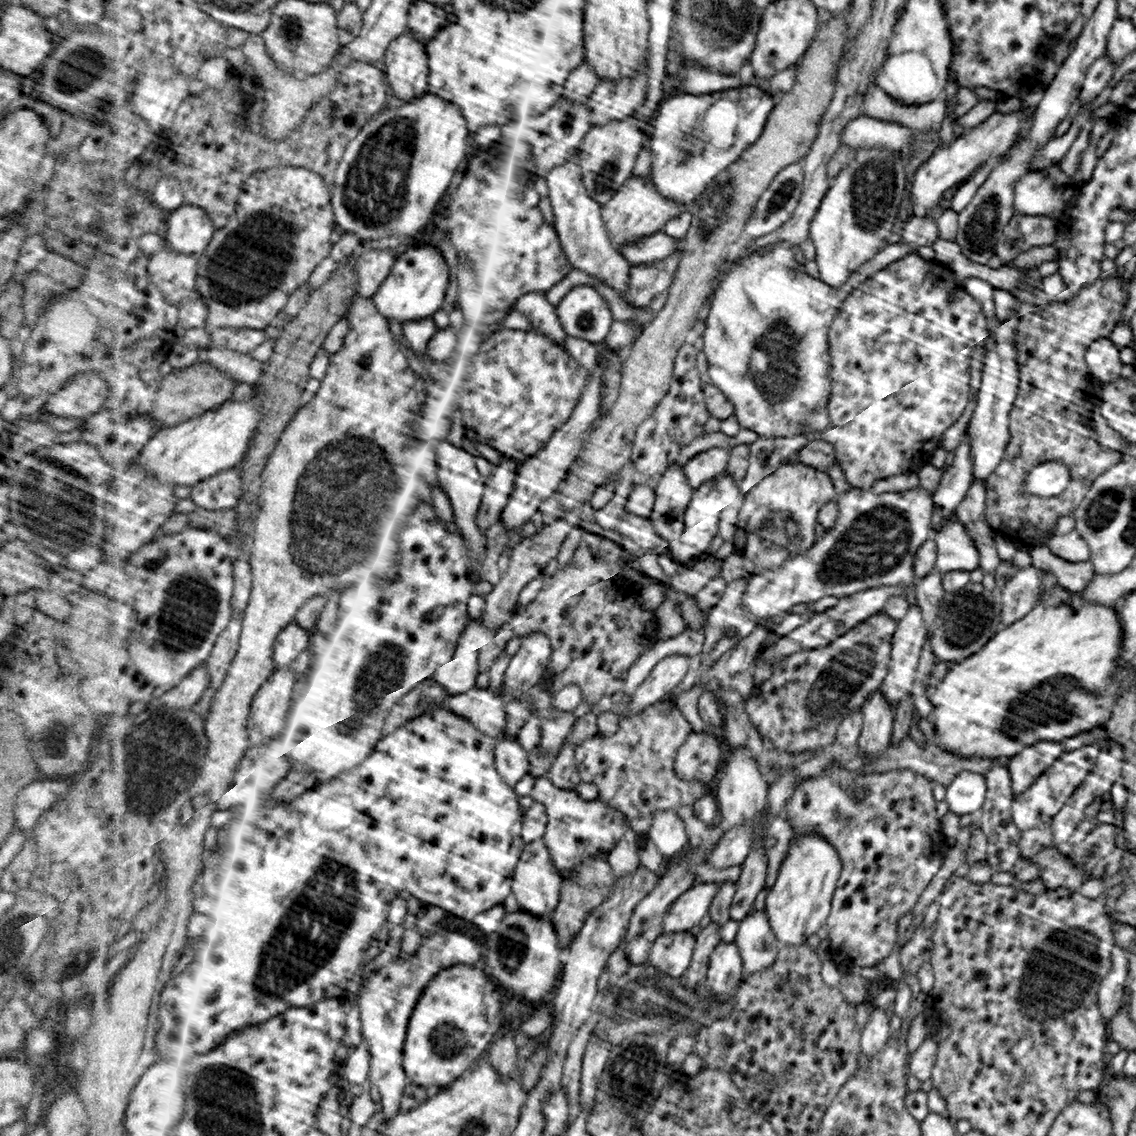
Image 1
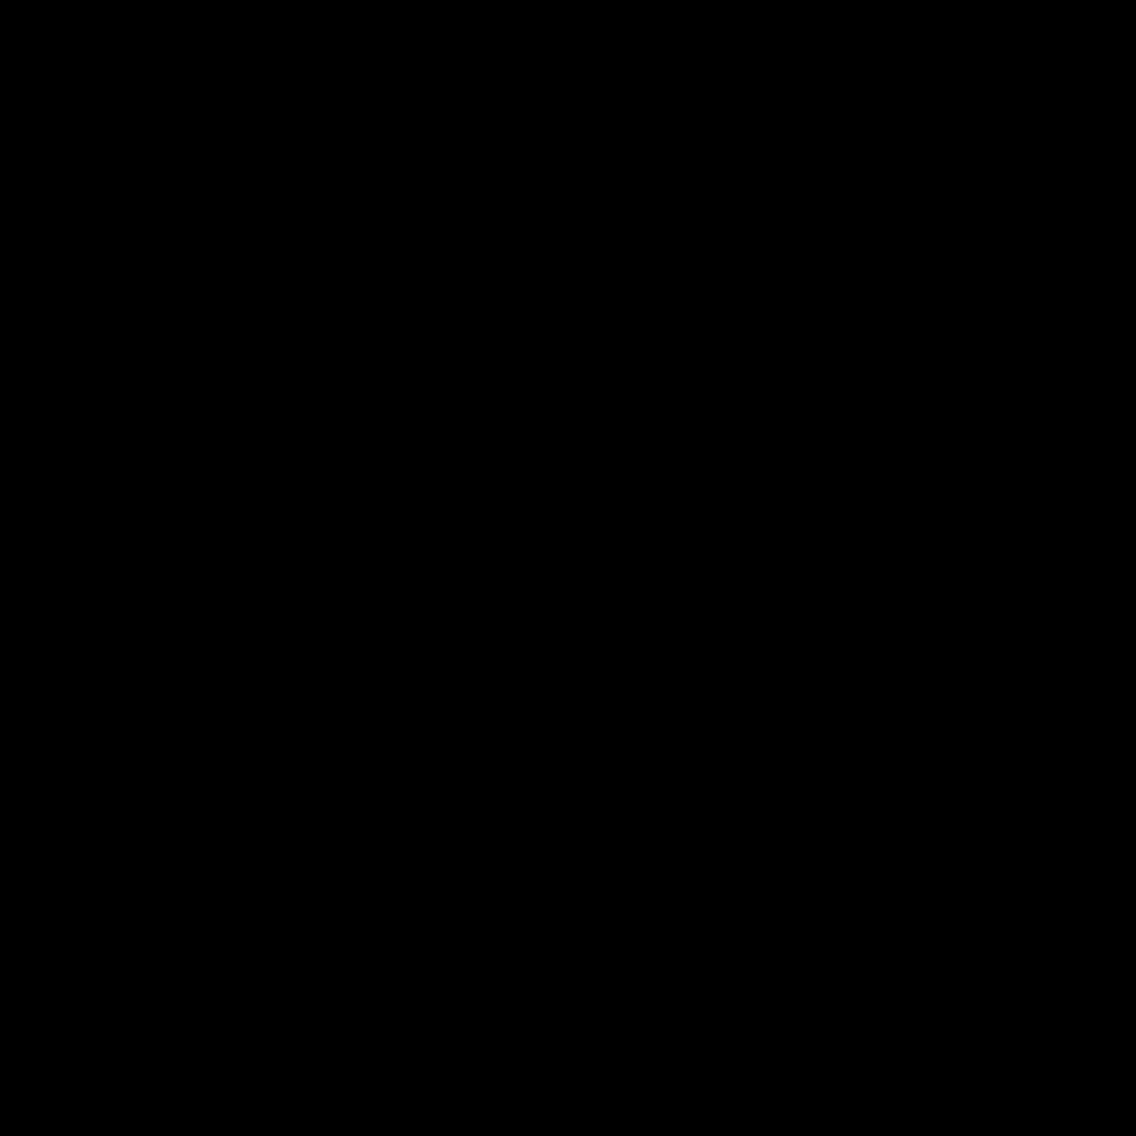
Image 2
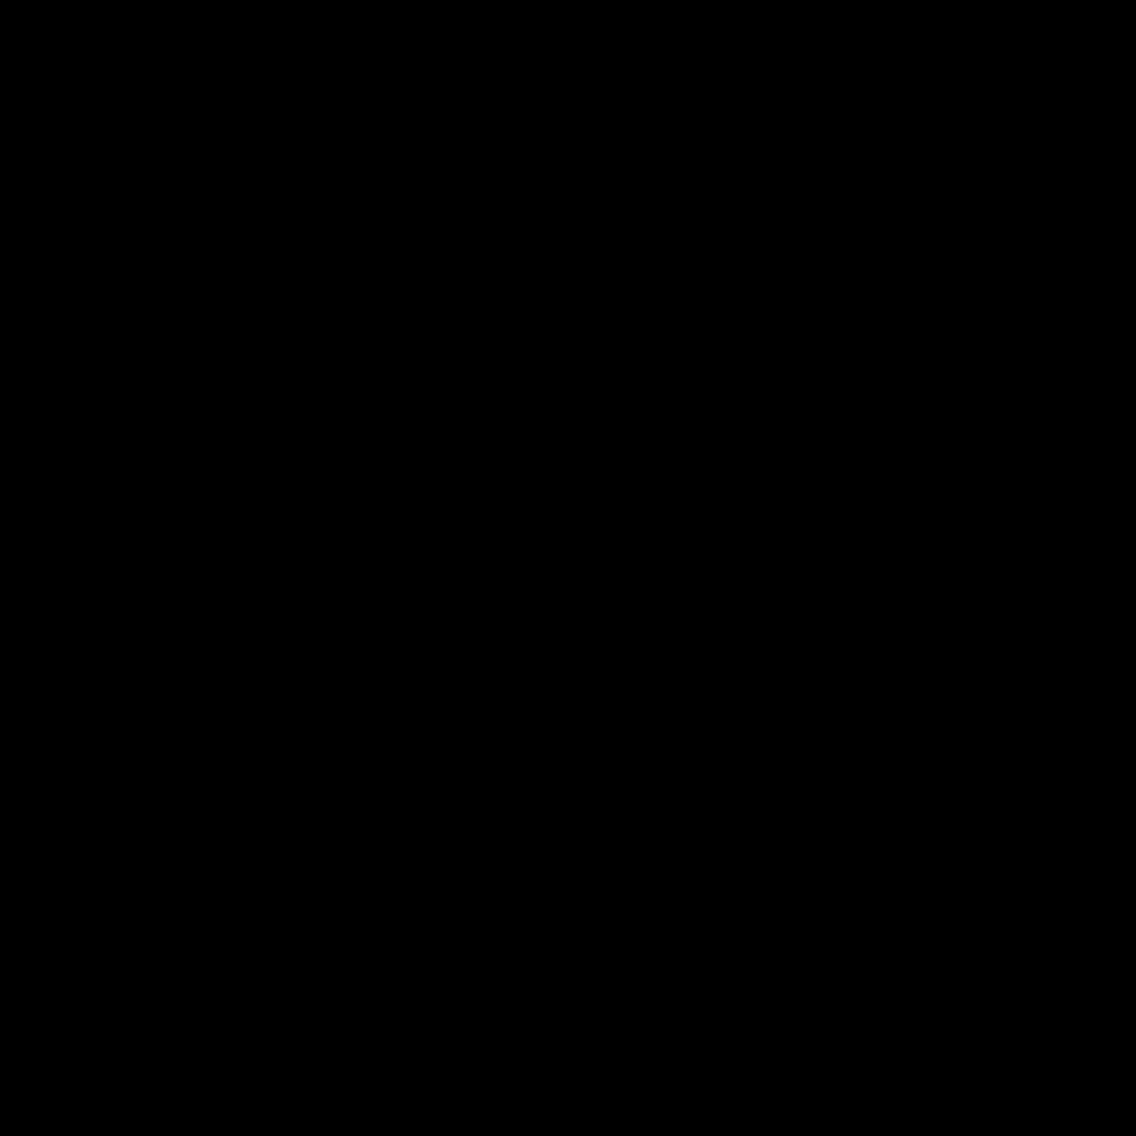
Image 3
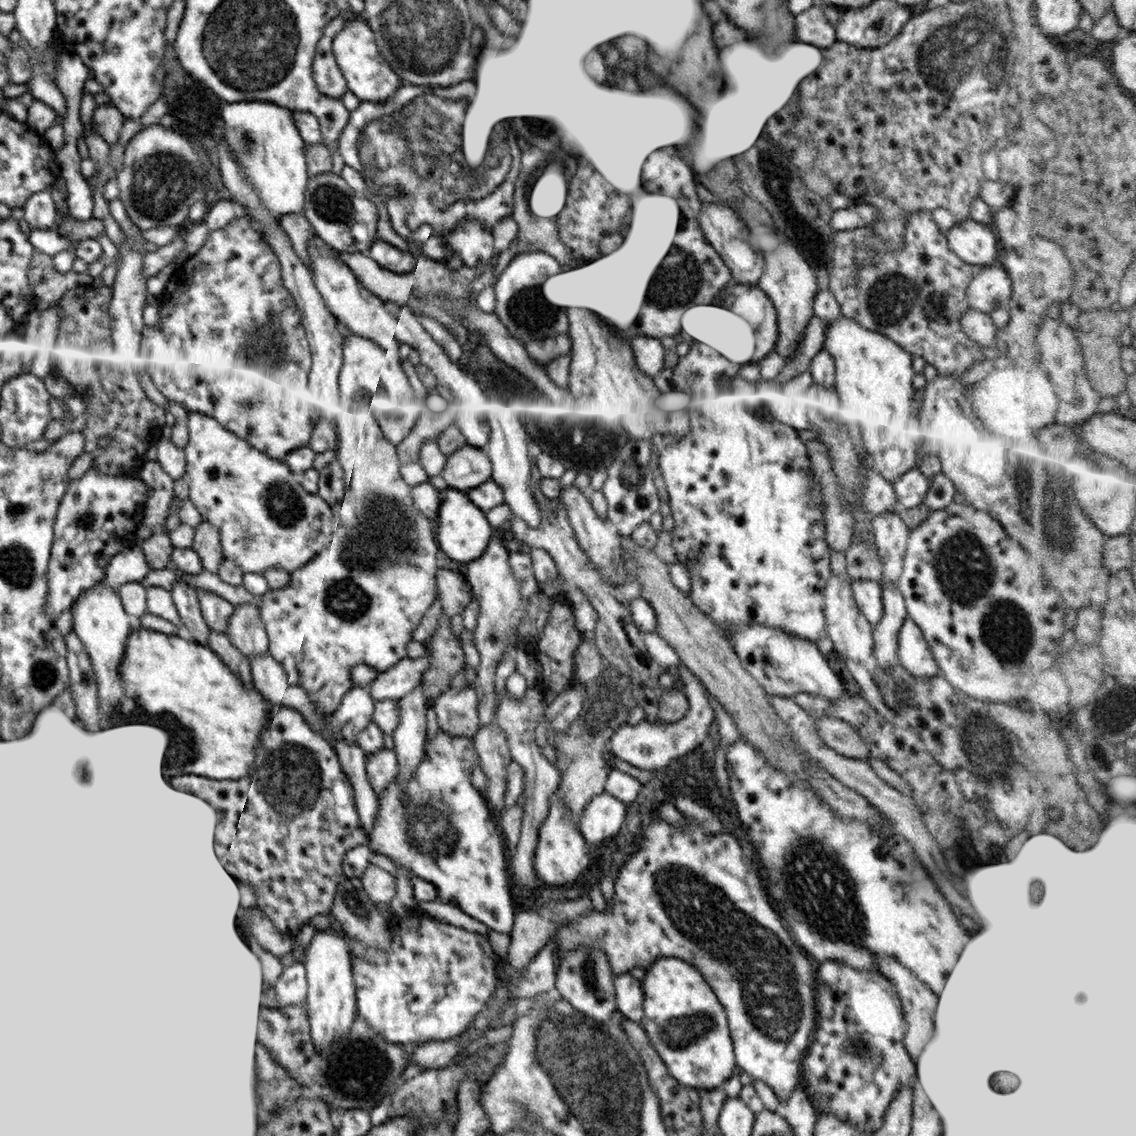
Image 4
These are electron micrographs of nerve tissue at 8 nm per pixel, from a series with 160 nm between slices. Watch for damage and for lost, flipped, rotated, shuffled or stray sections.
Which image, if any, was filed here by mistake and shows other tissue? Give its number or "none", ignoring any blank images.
none

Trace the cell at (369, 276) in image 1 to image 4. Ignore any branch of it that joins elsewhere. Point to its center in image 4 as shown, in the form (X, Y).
(742, 252)

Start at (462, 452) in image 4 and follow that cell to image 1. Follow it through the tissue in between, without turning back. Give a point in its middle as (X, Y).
(709, 464)

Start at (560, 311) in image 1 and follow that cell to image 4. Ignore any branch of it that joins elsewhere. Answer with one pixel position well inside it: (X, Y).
(531, 298)

